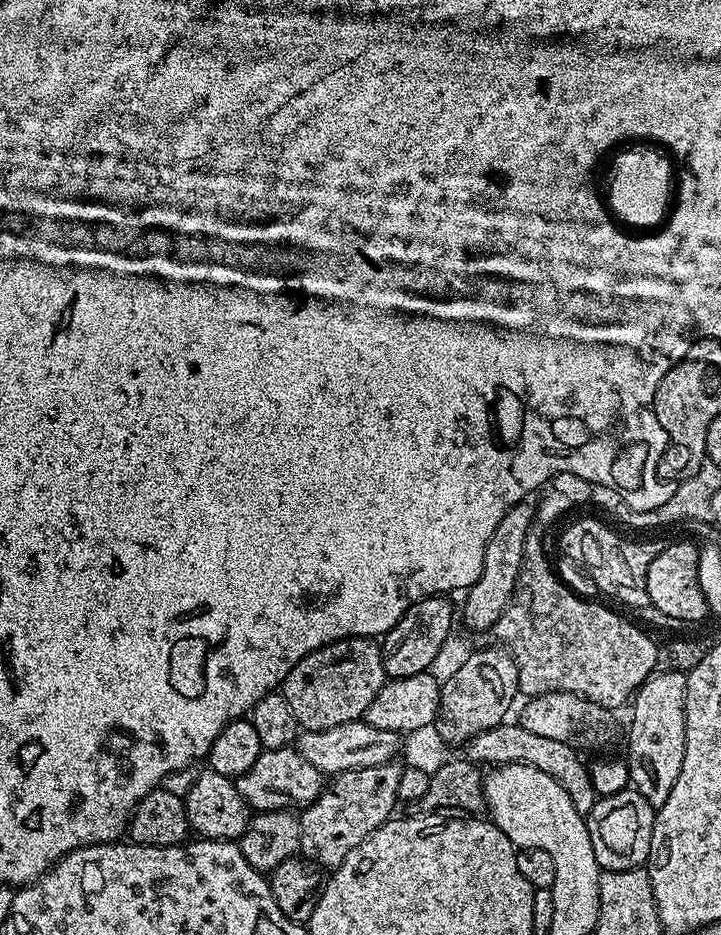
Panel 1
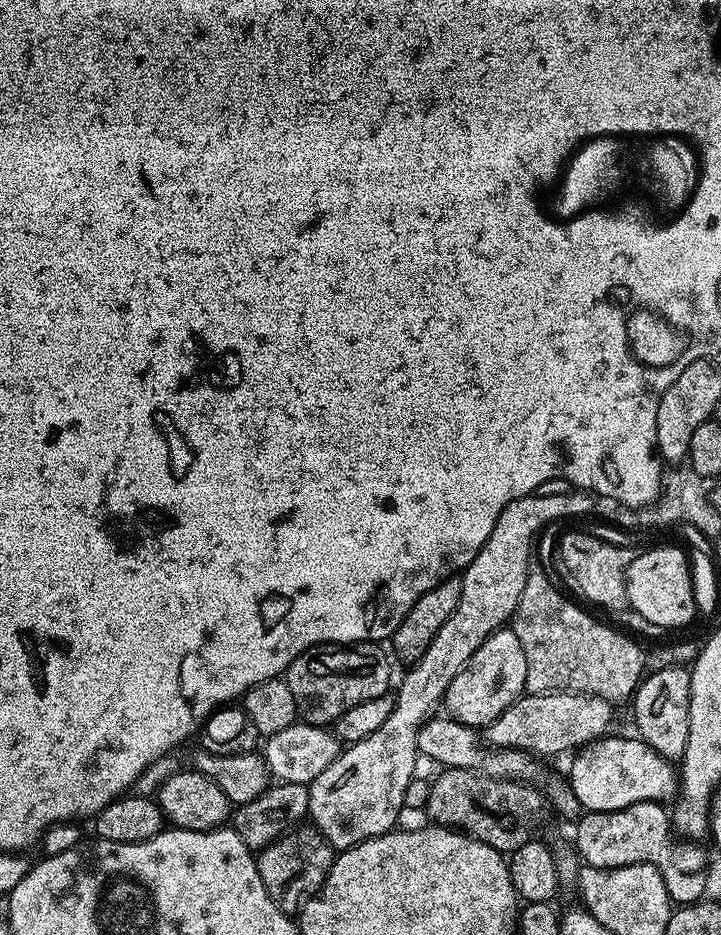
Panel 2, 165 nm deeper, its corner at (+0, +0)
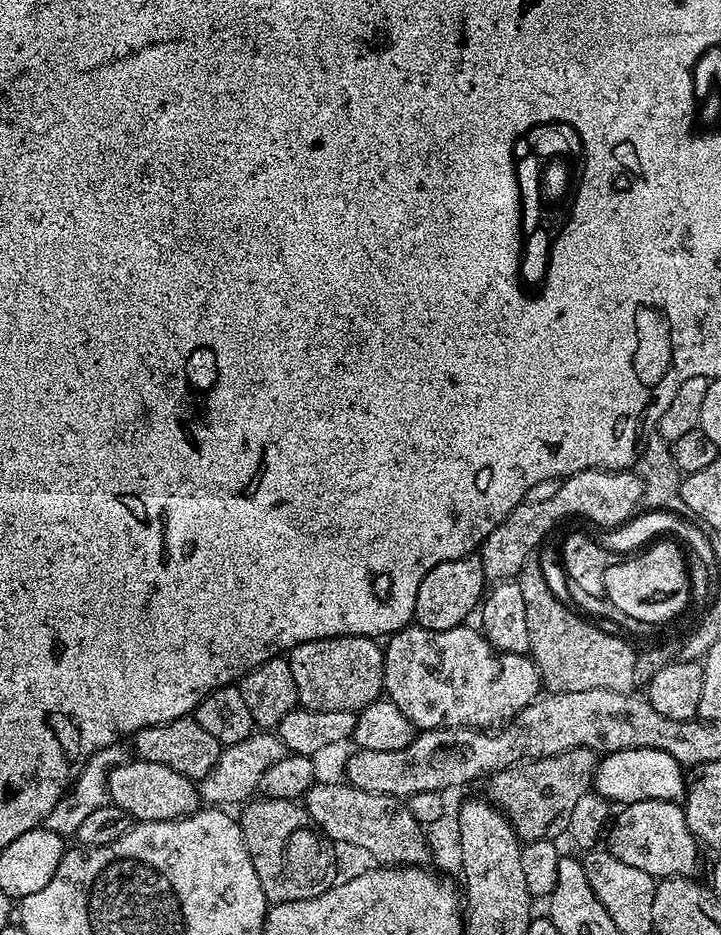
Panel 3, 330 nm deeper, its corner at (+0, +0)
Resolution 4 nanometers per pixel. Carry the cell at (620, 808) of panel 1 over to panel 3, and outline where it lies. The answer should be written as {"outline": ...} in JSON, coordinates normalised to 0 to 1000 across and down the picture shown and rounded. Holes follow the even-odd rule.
{"outline":[[[929,856],[881,857],[859,866],[861,868],[856,873],[853,870],[840,890],[842,910],[857,918],[857,922],[896,930],[896,935],[911,939],[960,939],[967,936],[965,923],[971,920],[974,907],[960,893],[942,859]]]}

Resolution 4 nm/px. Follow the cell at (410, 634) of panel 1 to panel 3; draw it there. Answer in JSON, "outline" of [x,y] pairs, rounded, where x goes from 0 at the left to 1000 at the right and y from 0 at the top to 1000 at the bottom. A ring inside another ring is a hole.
{"outline":[[[664,594],[630,597],[624,601],[613,601],[585,618],[585,627],[580,627],[580,640],[574,663],[591,674],[612,676],[626,672],[637,672],[645,666],[649,658],[662,653],[669,639],[674,633],[671,606]],[[673,628],[673,629],[671,629]]]}

